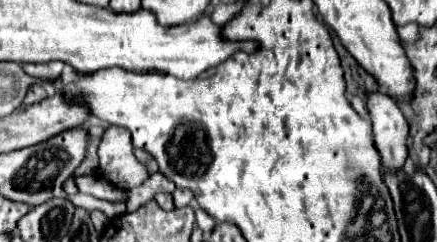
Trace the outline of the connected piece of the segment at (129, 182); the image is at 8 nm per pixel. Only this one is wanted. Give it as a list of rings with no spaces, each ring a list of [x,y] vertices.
[[[109,125],[99,145],[99,175],[115,187],[129,191],[149,179],[147,167],[133,155],[131,135],[125,127]]]

